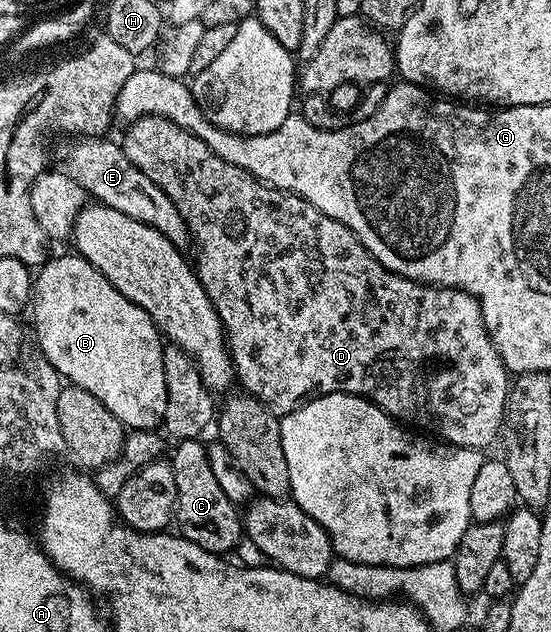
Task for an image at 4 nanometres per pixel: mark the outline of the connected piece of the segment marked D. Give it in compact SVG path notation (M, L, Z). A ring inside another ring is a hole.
M144 114L141 118L132 119L128 126L129 131L125 134L125 140L123 139L127 159L145 172L174 201L185 217L188 229L193 234L197 233L197 246L201 249L201 255L197 258L197 266L195 262L196 276L203 284L217 314L221 317L229 351L233 355L236 379L249 389L246 391L252 397L258 398L274 414L284 416L295 412L302 402L307 402L310 398L320 398L317 390L328 390L330 394L359 394L380 406L392 418L405 424L412 424L414 427L422 426L422 428L417 428L432 432L438 439L448 442L450 446L486 448L485 446L491 445L496 440L497 429L501 426L501 417L504 419L507 414L511 374L505 369L495 344L489 339L489 333L481 315L481 304L477 299L451 286L422 284L413 281L412 278L404 278L402 274L395 274L392 270L386 270L385 265L378 262L369 253L369 249L342 222L319 212L319 208L311 205L306 198L301 198L298 194L290 194L288 190L277 190L276 187L261 182L254 174L246 172L242 166L232 166L231 163L224 162L199 136L190 130L184 130L170 118L159 114ZM257 242L274 242L275 244L293 242L293 246L285 250L285 258L277 262L277 270L273 270L273 274L265 274L265 270L257 270ZM273 338L277 338L277 358L269 358L269 342L273 342Z

